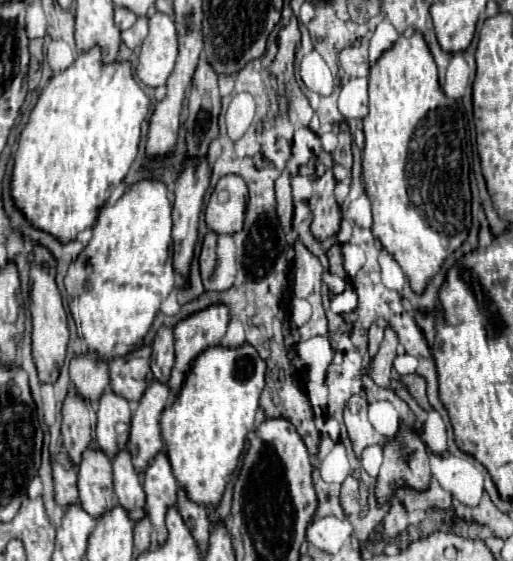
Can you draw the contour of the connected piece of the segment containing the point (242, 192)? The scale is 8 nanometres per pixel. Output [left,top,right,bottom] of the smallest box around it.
[206,174,248,234]

